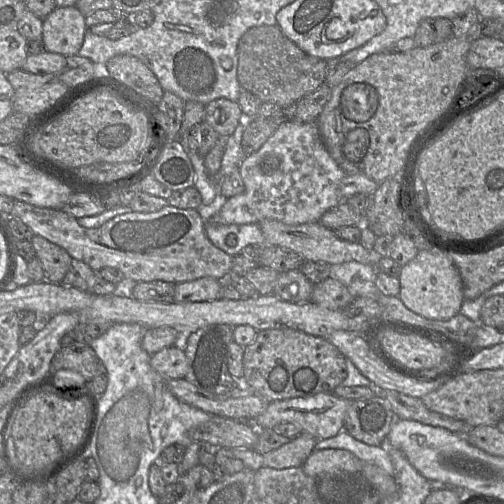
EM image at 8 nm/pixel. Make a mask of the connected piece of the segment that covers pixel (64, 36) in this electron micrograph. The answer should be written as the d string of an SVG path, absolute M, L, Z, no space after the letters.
M75 5L56 7L43 19L42 40L48 52L78 55L86 31L85 16Z

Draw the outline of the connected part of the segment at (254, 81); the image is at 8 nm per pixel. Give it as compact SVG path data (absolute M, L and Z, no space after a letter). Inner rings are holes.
M277 22L275 27L271 26L259 26L254 27L254 29L248 30L239 40L238 43L238 68L237 68L237 78L242 90L247 90L252 94L256 95L261 99L262 102L271 102L281 106L287 106L289 104L296 104L296 102L301 99L303 96L315 91L319 88L323 83L325 83L326 76L329 71L329 67L327 65L327 60L323 60L318 57L314 57L312 55L307 54L303 50L301 50L293 41L291 41L279 28Z

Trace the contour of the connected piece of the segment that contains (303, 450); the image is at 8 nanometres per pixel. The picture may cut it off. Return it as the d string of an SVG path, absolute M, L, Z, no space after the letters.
M302 432L291 441L276 450L264 455L264 467L284 469L299 467L304 464L313 451L318 440L306 432Z

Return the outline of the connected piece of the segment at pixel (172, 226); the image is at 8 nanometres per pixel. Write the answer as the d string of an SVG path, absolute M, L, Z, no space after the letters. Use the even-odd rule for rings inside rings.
M14 200L10 213L28 226L34 235L39 235L63 248L73 259L80 260L94 271L106 267L119 269L125 278L138 282L165 281L181 283L197 280L203 277L213 277L225 281L232 267L233 257L217 248L208 239L205 223L196 209L180 209L166 206L151 213L129 212L118 215L98 228L85 228L79 225L77 218L52 208L41 208L20 200Z

